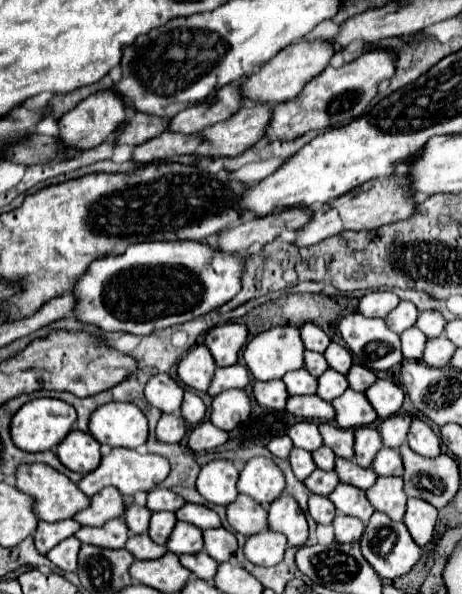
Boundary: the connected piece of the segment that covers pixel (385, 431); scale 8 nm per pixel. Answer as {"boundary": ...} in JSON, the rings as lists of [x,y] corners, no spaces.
{"boundary":[[[391,416],[385,418],[383,424],[379,426],[379,434],[381,434],[381,442],[387,448],[399,448],[409,432],[411,426],[411,418],[409,416]]]}

